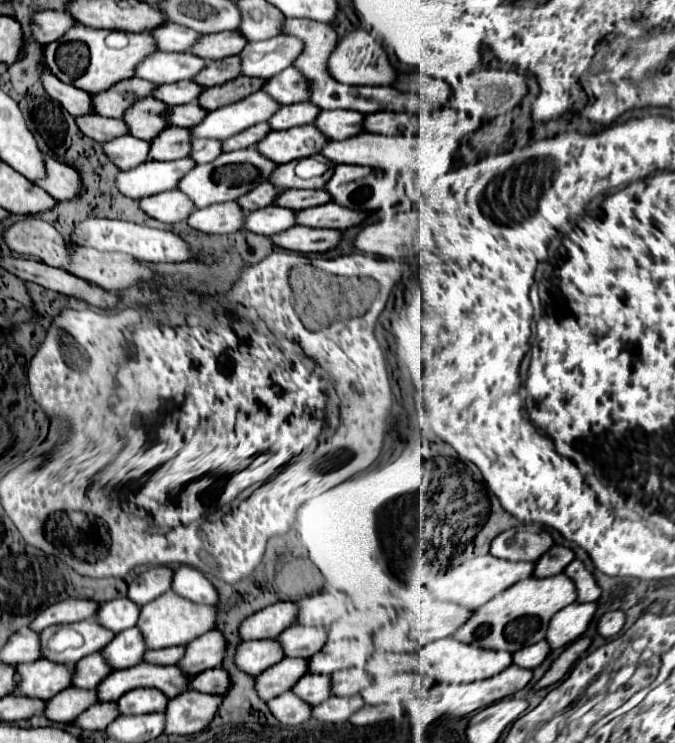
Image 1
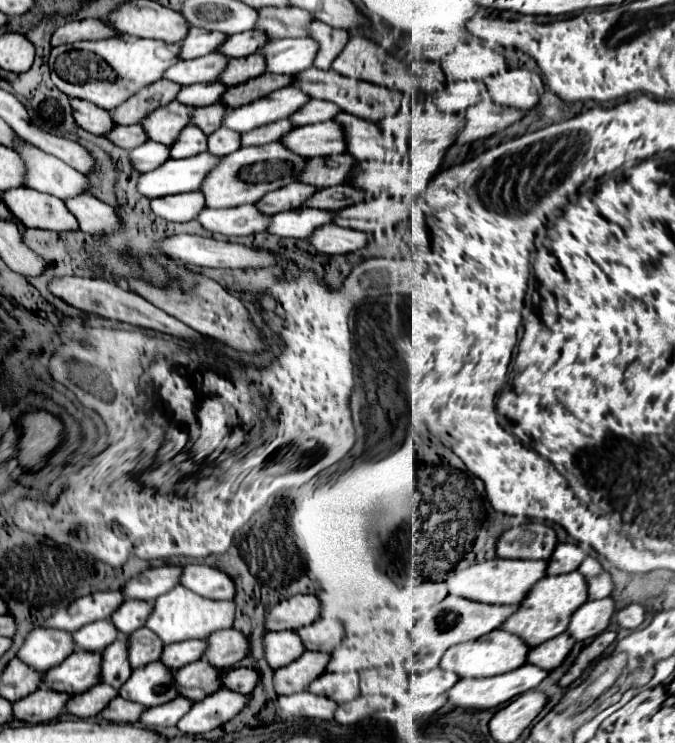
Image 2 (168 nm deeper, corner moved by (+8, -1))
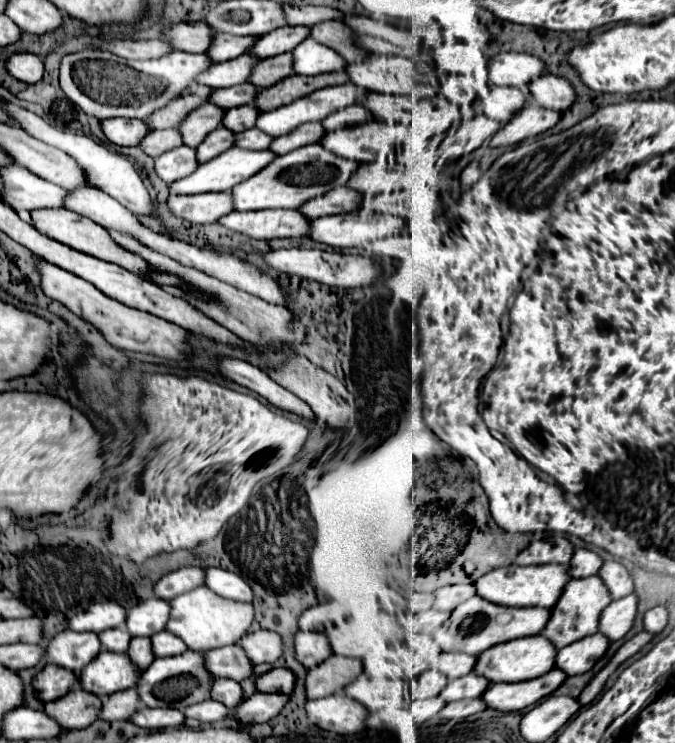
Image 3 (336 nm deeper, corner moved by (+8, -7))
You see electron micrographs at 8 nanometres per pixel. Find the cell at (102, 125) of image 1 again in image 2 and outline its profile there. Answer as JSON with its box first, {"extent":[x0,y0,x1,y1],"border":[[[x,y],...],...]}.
{"extent":[104,125,146,149],"border":[[[116,125],[110,133],[104,133],[104,137],[122,149],[134,149],[146,141],[140,125]]]}

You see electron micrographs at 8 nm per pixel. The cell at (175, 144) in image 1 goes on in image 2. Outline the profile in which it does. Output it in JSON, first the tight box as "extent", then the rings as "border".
{"extent":[170,125,206,159],"border":[[[186,125],[178,135],[178,141],[170,145],[170,159],[184,159],[198,155],[206,149],[206,135],[196,125]]]}

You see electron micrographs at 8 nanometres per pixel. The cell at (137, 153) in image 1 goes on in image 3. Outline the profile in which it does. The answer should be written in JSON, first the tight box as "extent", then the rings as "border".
{"extent":[156,147,198,181],"border":[[[178,147],[172,151],[166,151],[164,155],[156,157],[156,173],[166,181],[178,181],[186,175],[192,175],[194,169],[198,169],[198,159],[194,147]]]}

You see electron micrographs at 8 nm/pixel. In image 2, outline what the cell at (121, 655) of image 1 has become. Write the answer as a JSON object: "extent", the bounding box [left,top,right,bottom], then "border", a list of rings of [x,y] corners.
{"extent":[126,627,164,669],"border":[[[140,627],[134,633],[126,635],[126,645],[128,645],[128,661],[132,669],[144,669],[148,663],[156,661],[164,647],[158,641],[158,637],[146,627]]]}

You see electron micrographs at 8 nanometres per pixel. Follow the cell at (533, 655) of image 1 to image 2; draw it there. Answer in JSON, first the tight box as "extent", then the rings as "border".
{"extent":[528,633,576,671],"border":[[[562,633],[550,641],[544,641],[538,647],[532,647],[528,653],[528,663],[534,663],[546,671],[552,671],[564,661],[564,657],[570,653],[574,643],[576,641],[568,633]]]}

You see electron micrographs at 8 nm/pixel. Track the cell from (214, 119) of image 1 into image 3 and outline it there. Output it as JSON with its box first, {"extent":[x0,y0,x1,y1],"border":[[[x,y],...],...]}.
{"extent":[256,83,366,137],"border":[[[346,83],[346,85],[338,85],[338,87],[324,87],[320,91],[314,91],[302,99],[296,99],[294,103],[290,105],[284,105],[284,107],[278,107],[274,111],[266,111],[266,113],[260,113],[258,121],[256,121],[256,127],[266,131],[268,135],[272,137],[280,137],[280,135],[288,135],[290,131],[294,131],[298,125],[302,123],[310,123],[310,121],[322,121],[326,119],[326,115],[332,115],[332,111],[338,111],[338,107],[348,107],[348,105],[354,105],[354,103],[360,103],[364,97],[366,97],[366,89],[362,87],[354,87],[354,83]]]}

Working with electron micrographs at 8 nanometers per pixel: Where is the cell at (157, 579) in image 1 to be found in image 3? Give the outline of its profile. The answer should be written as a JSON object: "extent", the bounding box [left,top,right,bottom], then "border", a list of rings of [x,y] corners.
{"extent":[154,567,206,601],"border":[[[182,567],[178,571],[164,575],[154,585],[154,595],[170,601],[176,595],[182,595],[186,591],[192,591],[194,587],[204,585],[204,579],[206,579],[206,569],[202,569],[202,567]]]}

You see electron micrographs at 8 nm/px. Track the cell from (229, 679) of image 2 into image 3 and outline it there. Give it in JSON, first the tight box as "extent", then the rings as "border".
{"extent":[256,669,296,695],"border":[[[272,669],[266,675],[258,677],[256,687],[264,693],[286,693],[290,695],[296,685],[296,675],[290,669]]]}

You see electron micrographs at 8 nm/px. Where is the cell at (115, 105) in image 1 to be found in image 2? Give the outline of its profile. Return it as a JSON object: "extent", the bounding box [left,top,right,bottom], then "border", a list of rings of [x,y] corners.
{"extent":[110,79,180,125],"border":[[[160,79],[154,85],[148,85],[146,89],[140,89],[138,93],[134,93],[130,101],[118,105],[118,109],[110,113],[118,125],[134,125],[134,123],[140,123],[158,105],[166,105],[168,101],[172,101],[178,91],[180,91],[180,85]]]}

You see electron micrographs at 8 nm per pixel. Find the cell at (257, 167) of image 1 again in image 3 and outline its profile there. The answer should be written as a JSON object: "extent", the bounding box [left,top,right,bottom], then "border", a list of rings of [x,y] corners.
{"extent":[232,145,360,211],"border":[[[306,145],[292,153],[278,155],[268,167],[264,167],[254,177],[238,183],[232,189],[236,211],[260,211],[260,209],[298,209],[306,199],[314,199],[332,191],[334,187],[342,187],[350,181],[350,175],[358,171],[360,163],[352,159],[342,159],[340,155],[332,155],[322,145]]]}

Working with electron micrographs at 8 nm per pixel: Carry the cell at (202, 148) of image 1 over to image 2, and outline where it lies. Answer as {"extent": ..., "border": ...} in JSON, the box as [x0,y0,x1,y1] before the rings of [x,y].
{"extent":[206,129,240,157],"border":[[[216,129],[214,133],[208,135],[208,147],[206,151],[210,151],[210,155],[222,157],[228,155],[232,151],[236,151],[240,147],[240,135],[230,131],[230,129]]]}

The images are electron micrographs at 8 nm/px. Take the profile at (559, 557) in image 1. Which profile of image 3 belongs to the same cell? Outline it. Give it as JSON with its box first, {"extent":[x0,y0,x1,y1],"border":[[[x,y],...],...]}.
{"extent":[570,549,604,577],"border":[[[576,549],[570,561],[570,577],[590,577],[596,575],[602,567],[604,559],[590,549]]]}

